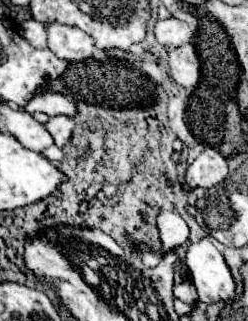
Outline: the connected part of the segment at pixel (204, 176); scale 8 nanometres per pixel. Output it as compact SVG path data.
M205 148L185 170L185 182L191 188L211 188L217 186L227 176L227 160L215 150Z

